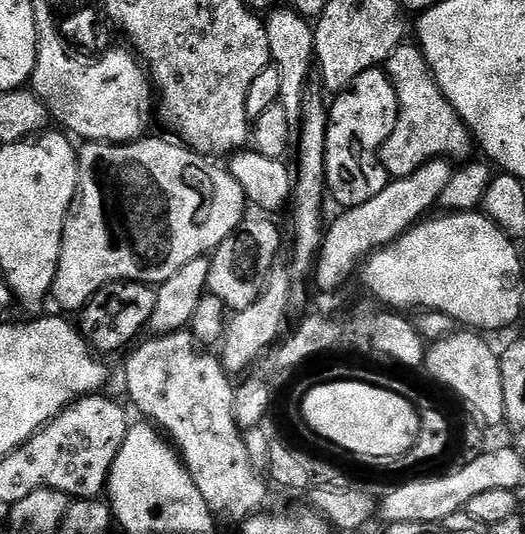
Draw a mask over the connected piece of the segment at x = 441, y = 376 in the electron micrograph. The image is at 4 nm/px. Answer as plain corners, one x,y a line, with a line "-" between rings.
456,330
451,336
434,341
425,352
425,372
449,391
456,392
484,425
502,425
505,396
501,386
501,366
496,349
491,349
482,338
471,330

